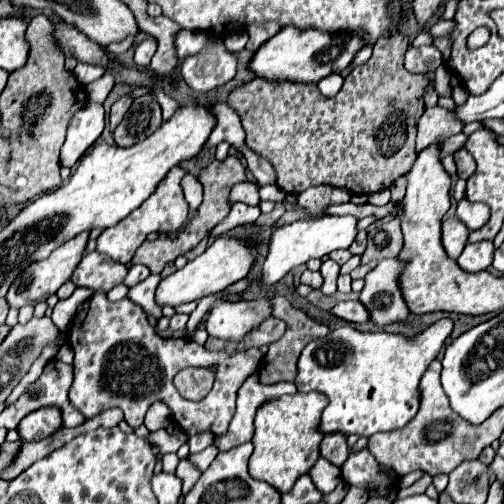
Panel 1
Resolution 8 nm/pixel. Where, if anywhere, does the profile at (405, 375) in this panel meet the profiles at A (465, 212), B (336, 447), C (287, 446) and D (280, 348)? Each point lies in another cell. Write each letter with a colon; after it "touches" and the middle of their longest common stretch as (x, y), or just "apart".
A: apart
B: touches (337, 431)
C: touches (323, 408)
D: touches (301, 352)

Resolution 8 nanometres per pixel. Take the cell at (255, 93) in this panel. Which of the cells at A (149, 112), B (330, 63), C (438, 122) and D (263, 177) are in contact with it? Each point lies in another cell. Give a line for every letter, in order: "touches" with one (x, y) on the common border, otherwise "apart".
A: apart
B: touches (285, 82)
C: touches (416, 130)
D: touches (265, 159)

